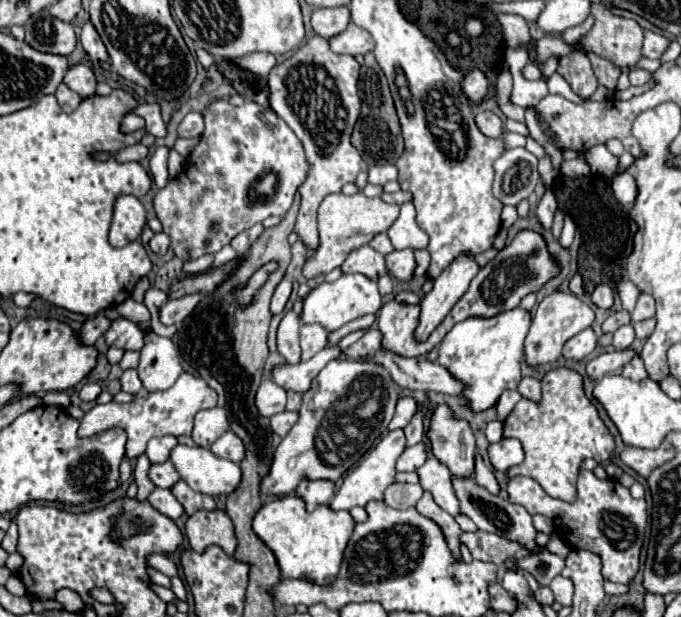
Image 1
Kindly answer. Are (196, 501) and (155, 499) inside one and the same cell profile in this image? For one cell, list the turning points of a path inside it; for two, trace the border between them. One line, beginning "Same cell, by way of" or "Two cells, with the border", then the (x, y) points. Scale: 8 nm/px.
Two cells, with the border (171, 489), (172, 494), (176, 496), (176, 498), (180, 501), (180, 504), (182, 504), (182, 506), (184, 507), (185, 513)

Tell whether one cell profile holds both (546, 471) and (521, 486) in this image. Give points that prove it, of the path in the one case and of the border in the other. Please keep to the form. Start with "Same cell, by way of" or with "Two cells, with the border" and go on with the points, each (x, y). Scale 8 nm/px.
Two cells, with the border (510, 479), (519, 475), (533, 478), (542, 486), (544, 492), (552, 496), (552, 498), (564, 500), (564, 502), (572, 502)

